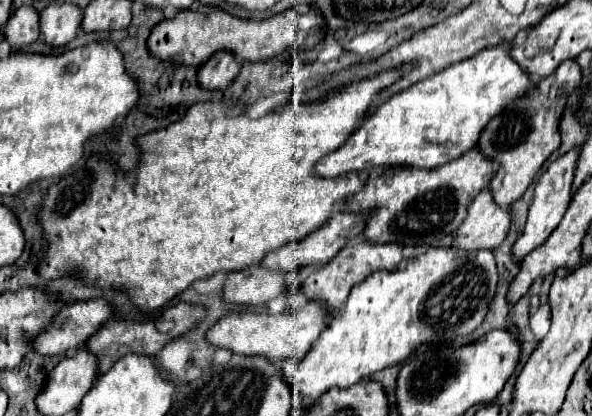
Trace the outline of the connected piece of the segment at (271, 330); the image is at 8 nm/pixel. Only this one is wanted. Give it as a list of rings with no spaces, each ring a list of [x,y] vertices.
[[[306,303],[296,313],[280,313],[274,317],[266,313],[230,313],[206,331],[206,341],[236,355],[262,355],[272,359],[272,363],[288,357],[302,359],[308,353],[308,347],[318,339],[320,329],[324,329],[330,319],[334,317],[324,315],[324,307],[320,307],[320,303]]]

